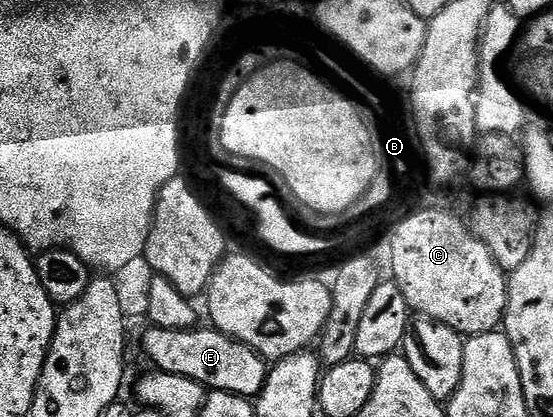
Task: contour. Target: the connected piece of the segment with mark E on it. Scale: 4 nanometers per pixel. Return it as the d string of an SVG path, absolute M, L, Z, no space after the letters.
M153 325L147 328L142 335L142 351L154 362L157 370L176 377L188 377L206 388L207 392L223 391L253 400L262 391L268 374L267 360L243 343L213 329L176 331Z

